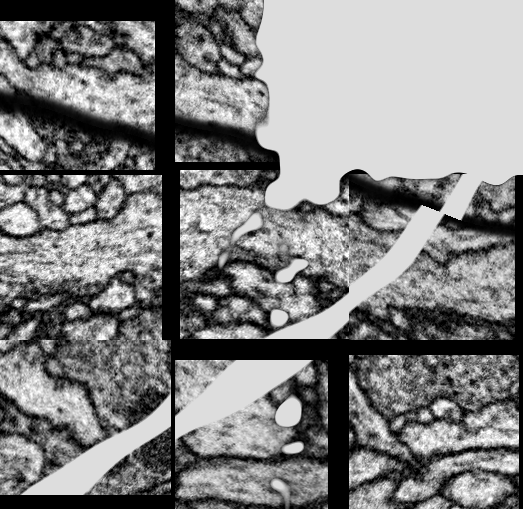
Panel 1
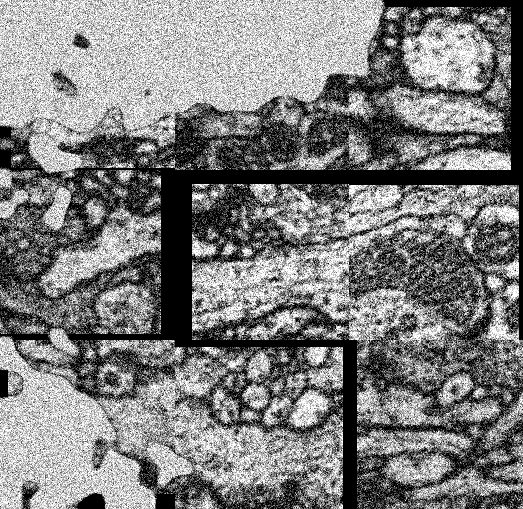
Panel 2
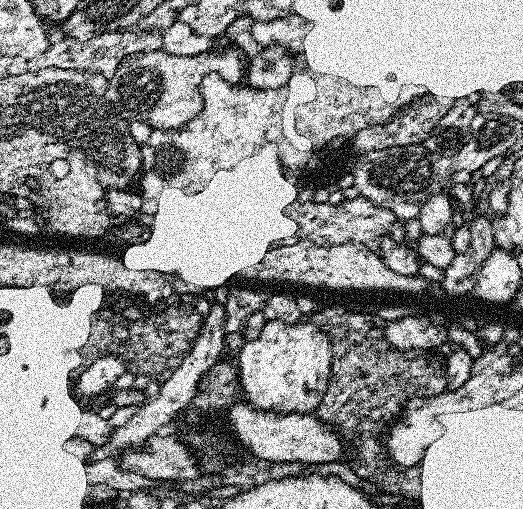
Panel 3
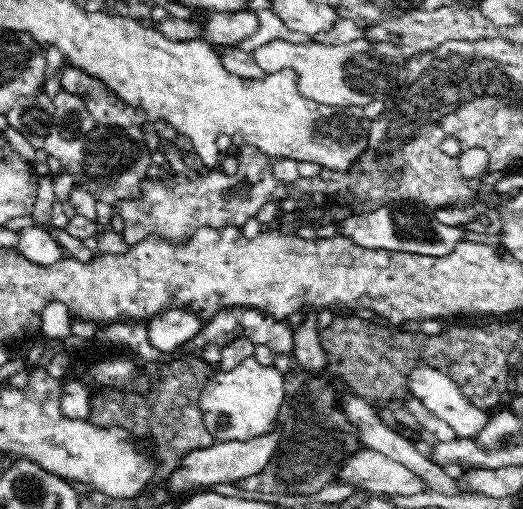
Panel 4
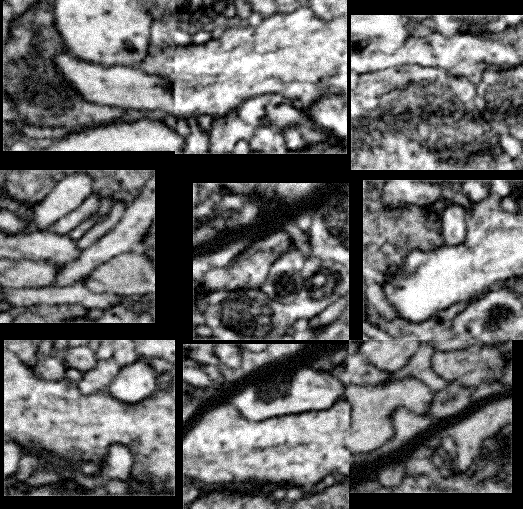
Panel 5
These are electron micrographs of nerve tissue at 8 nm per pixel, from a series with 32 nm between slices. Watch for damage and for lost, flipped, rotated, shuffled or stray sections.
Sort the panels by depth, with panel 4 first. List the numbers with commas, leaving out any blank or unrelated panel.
4, 5, 3, 2, 1

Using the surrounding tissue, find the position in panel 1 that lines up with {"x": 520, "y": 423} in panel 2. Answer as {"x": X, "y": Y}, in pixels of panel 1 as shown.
{"x": 389, "y": 460}

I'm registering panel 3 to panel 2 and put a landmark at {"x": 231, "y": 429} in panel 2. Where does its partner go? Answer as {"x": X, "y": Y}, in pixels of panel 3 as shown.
{"x": 405, "y": 280}

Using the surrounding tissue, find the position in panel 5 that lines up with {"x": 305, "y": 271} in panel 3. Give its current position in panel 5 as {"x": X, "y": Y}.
{"x": 300, "y": 45}

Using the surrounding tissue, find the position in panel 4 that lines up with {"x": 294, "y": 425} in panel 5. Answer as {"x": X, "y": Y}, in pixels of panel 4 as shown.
{"x": 398, "y": 260}

